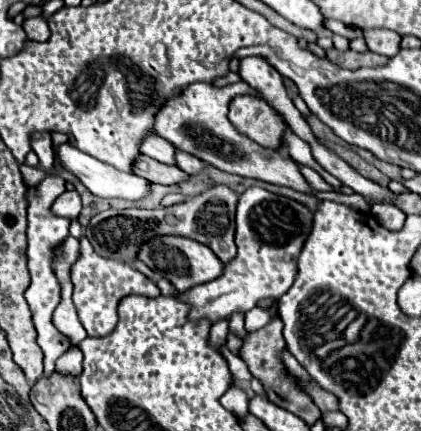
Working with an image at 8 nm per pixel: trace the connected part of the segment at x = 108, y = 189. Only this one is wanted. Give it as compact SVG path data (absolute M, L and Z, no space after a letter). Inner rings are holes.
M68 143L60 145L58 157L62 165L74 173L96 197L114 197L140 201L152 193L152 183L136 177L134 173L124 173L108 163L102 163Z

